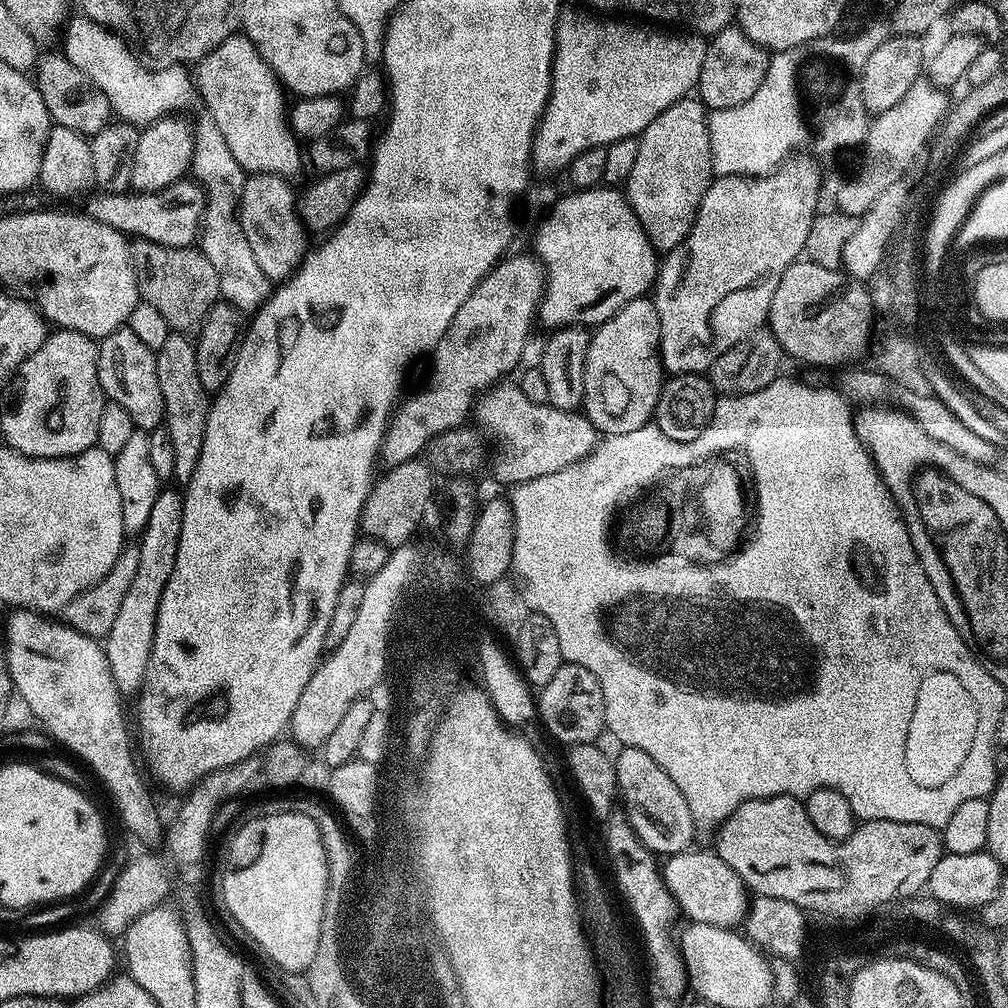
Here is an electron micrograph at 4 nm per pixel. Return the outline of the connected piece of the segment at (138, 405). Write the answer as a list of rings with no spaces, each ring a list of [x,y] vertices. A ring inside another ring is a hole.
[[[127,326],[114,330],[99,341],[96,349],[98,382],[111,403],[122,406],[130,414],[130,422],[141,432],[150,433],[164,422],[162,389],[158,387],[156,354],[130,331]]]

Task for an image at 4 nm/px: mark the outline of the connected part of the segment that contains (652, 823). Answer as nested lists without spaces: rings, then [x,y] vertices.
[[[621,747],[619,751],[614,756],[618,796],[640,841],[660,858],[689,851],[693,847],[692,839],[698,833],[698,826],[690,814],[690,806],[686,806],[682,790],[674,786],[670,774],[666,774],[666,770],[662,770],[662,766],[658,766],[658,762],[646,754],[646,750]]]

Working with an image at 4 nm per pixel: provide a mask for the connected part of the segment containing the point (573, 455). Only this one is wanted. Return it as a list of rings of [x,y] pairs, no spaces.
[[[501,382],[491,387],[474,405],[475,423],[497,440],[496,453],[490,456],[490,468],[492,464],[493,474],[502,483],[507,486],[525,484],[534,478],[566,470],[566,466],[584,460],[594,451],[598,433],[583,411],[567,412],[549,403],[535,404],[522,394],[519,383],[508,383]]]

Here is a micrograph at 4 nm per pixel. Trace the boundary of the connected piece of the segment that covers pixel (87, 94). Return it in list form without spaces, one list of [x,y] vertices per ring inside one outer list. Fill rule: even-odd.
[[[41,51],[37,55],[34,83],[42,94],[42,102],[46,102],[53,125],[61,124],[85,138],[91,138],[113,119],[114,113],[107,98],[89,82],[82,70],[78,70],[78,66],[71,64],[59,51]]]

